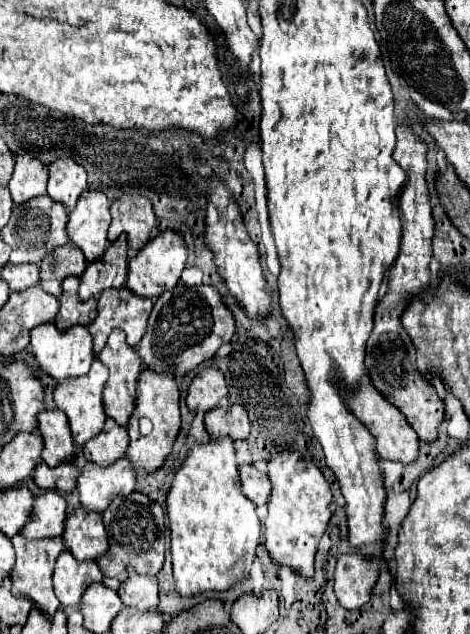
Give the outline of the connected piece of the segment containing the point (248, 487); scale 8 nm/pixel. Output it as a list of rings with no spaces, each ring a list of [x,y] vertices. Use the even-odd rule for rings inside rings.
[[[241,465],[241,489],[245,497],[249,497],[255,505],[265,505],[271,495],[271,481],[267,473],[257,471],[253,465]]]

